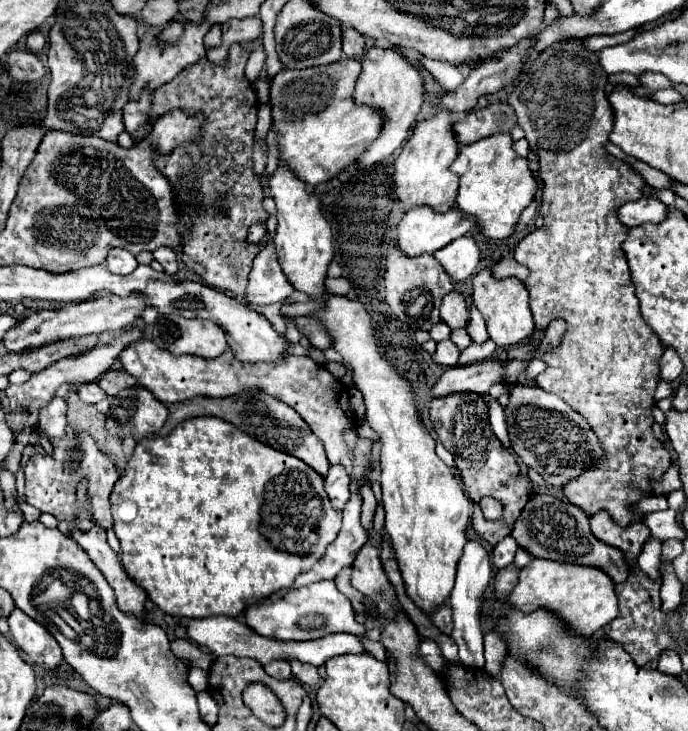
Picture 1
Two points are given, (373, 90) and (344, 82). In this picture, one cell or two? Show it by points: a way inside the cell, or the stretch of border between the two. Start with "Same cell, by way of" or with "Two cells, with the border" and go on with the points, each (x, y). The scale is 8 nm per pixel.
Two cells, with the border (382, 129), (384, 129), (385, 125), (384, 114), (371, 105), (357, 104), (353, 96), (355, 84), (358, 82), (358, 77), (362, 74), (361, 60)

